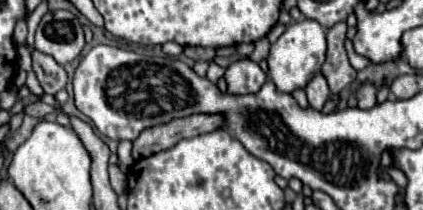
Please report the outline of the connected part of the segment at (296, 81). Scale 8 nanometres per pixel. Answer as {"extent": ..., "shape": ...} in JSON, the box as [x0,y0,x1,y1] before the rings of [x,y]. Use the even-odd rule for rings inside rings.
{"extent":[268,18,326,92],"shape":[[[310,18],[302,22],[292,22],[286,26],[284,34],[270,46],[268,66],[270,66],[270,80],[276,84],[280,92],[292,92],[296,88],[304,88],[316,72],[320,72],[326,58],[326,32],[324,28]]]}

